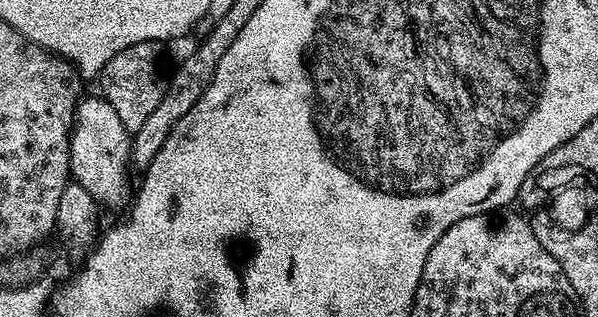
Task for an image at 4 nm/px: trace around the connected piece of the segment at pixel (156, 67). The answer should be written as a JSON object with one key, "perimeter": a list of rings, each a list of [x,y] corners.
{"perimeter":[[[158,42],[133,44],[117,52],[117,56],[113,56],[113,60],[109,60],[109,64],[105,64],[105,68],[97,75],[97,83],[103,89],[100,90],[101,96],[113,104],[121,124],[125,124],[129,131],[141,128],[141,124],[145,124],[145,119],[152,114],[153,108],[161,104],[161,96],[165,96],[169,70],[163,67],[163,49]]]}

